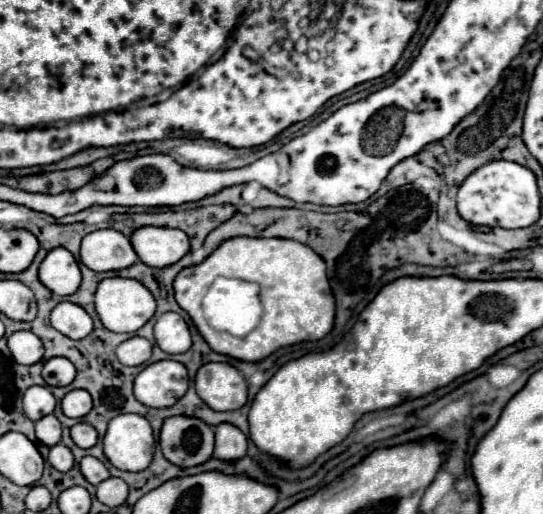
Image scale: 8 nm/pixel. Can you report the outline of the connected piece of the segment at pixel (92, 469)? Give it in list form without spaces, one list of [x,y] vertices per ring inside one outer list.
[[[83,457],[81,463],[79,463],[79,467],[81,467],[81,473],[85,475],[85,479],[91,485],[99,485],[101,481],[105,481],[105,479],[111,477],[111,473],[107,471],[107,467],[99,459],[95,459],[95,457]]]

